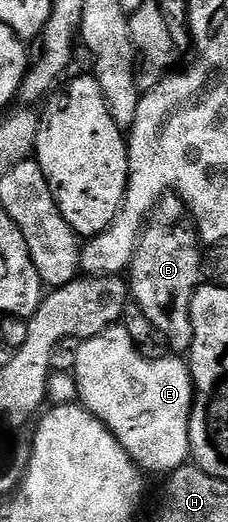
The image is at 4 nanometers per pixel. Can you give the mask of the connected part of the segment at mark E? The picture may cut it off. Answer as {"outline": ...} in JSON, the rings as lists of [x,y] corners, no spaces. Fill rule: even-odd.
{"outline":[[[115,325],[100,333],[91,339],[84,339],[78,343],[78,352],[76,353],[76,365],[74,366],[72,376],[75,385],[78,386],[77,402],[86,408],[86,411],[95,416],[116,437],[116,441],[128,453],[130,460],[136,464],[143,472],[155,471],[159,477],[165,477],[178,467],[187,466],[191,458],[190,453],[190,414],[194,408],[194,379],[190,375],[190,365],[182,357],[163,357],[160,359],[149,359],[146,355],[141,355],[138,346],[128,337],[128,329],[125,325]]]}

